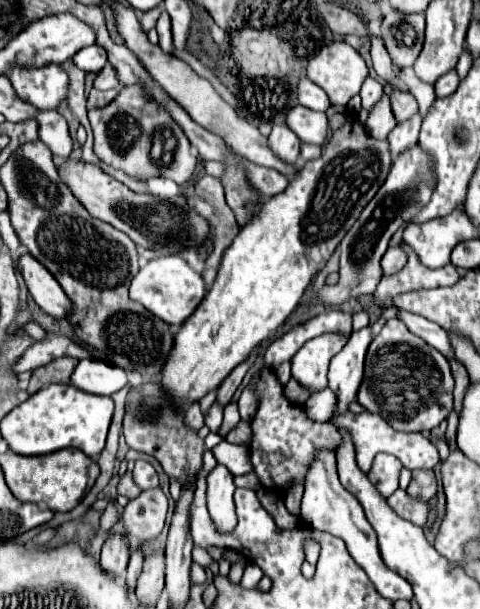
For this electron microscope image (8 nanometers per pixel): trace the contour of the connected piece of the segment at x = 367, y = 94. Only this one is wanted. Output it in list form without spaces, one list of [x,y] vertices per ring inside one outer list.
[[[367,77],[365,83],[363,83],[363,87],[361,87],[361,93],[359,95],[363,99],[363,109],[369,113],[379,103],[379,99],[383,97],[383,85],[377,79]]]

